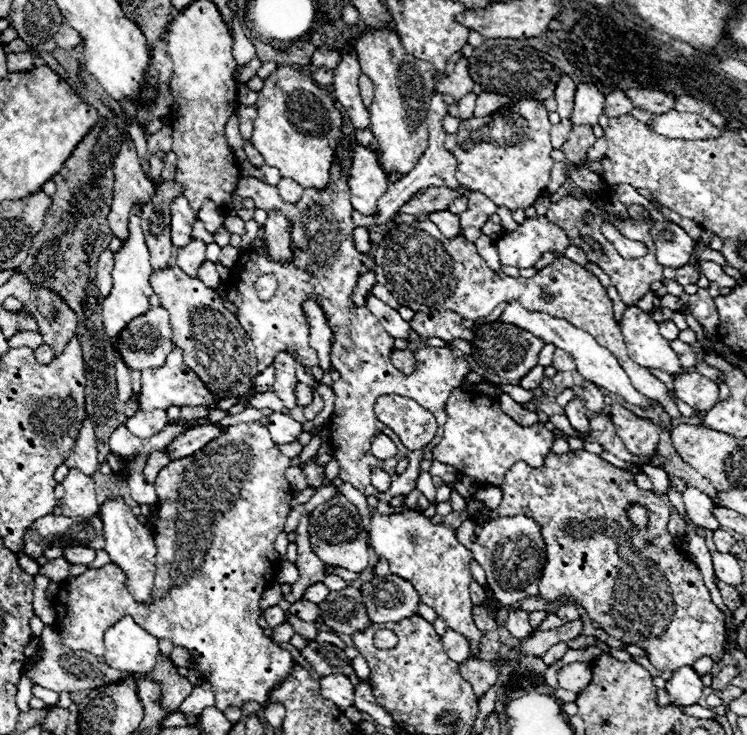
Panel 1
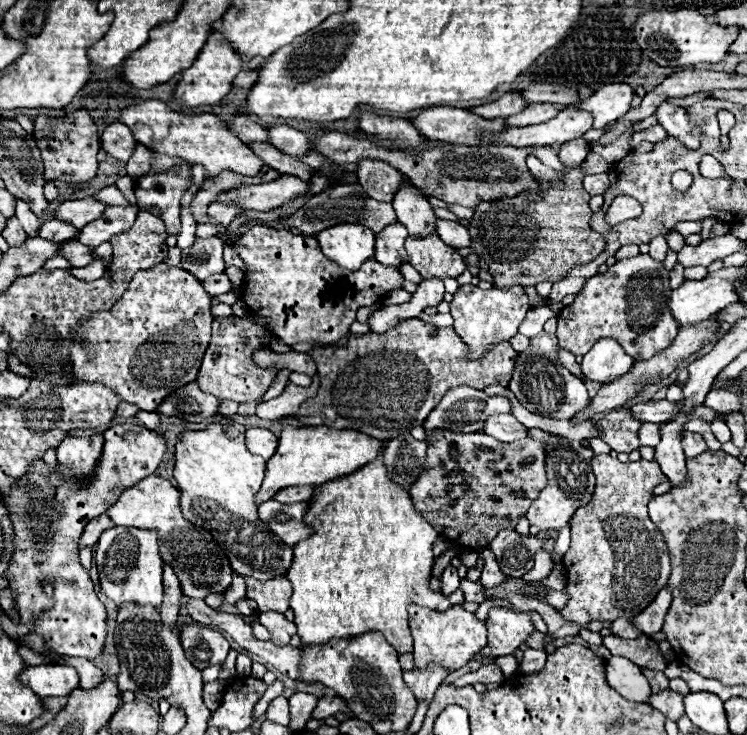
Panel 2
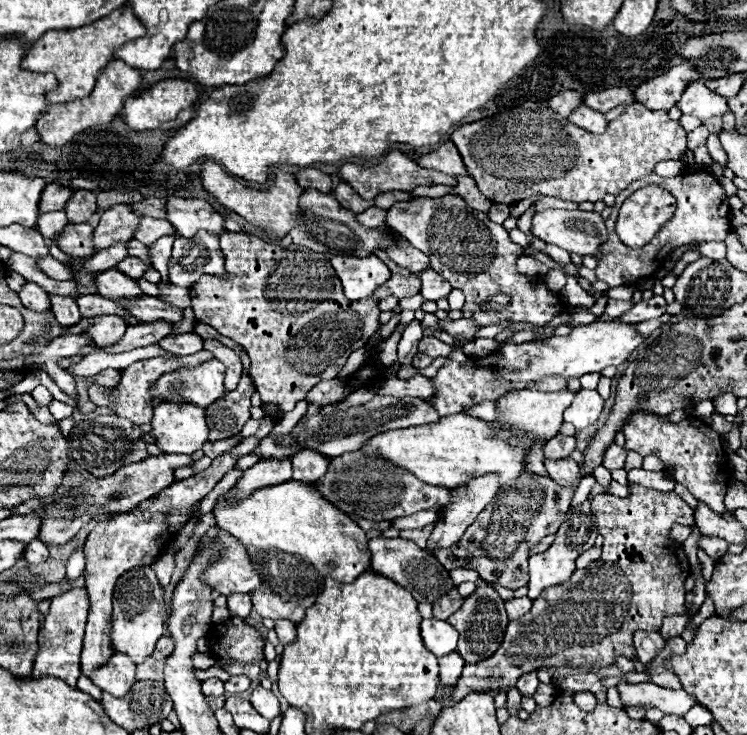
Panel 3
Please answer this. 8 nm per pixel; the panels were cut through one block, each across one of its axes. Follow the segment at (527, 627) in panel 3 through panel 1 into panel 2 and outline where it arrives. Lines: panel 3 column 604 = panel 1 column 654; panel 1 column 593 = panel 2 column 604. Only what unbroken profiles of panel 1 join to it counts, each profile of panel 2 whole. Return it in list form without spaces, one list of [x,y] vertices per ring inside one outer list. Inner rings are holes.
[[[598,454],[592,458],[592,470],[596,474],[592,500],[572,516],[572,544],[562,558],[568,576],[566,592],[570,602],[560,612],[568,622],[576,622],[582,628],[586,628],[590,620],[612,622],[616,618],[632,618],[640,614],[670,578],[670,554],[664,536],[648,516],[648,502],[654,498],[654,486],[668,480],[656,460],[640,458],[636,462],[620,462],[610,454]]]

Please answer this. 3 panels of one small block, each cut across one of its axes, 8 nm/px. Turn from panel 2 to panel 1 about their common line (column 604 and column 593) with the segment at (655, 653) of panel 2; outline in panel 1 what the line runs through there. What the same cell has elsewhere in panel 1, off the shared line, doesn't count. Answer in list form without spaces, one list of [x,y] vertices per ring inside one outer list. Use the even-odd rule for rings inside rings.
[[[578,636],[576,640],[570,640],[570,642],[566,642],[566,644],[568,644],[568,648],[572,648],[572,650],[584,650],[584,648],[596,646],[596,648],[600,648],[600,650],[604,650],[606,654],[610,652],[610,646],[604,644],[602,640],[594,638],[594,636]]]

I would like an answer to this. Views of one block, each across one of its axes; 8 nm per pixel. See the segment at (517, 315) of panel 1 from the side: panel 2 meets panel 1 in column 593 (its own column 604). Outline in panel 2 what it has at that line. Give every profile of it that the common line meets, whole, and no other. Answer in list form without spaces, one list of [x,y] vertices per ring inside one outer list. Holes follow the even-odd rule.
[[[600,338],[582,360],[582,372],[592,382],[610,382],[614,376],[622,376],[632,366],[632,356],[620,348],[620,344],[612,338]]]

